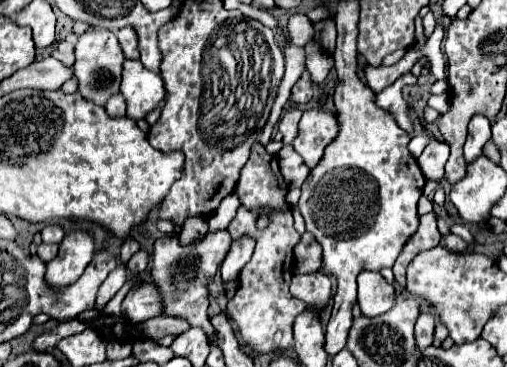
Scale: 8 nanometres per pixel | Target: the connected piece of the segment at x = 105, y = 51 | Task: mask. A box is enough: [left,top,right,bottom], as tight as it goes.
[72,30,126,106]

